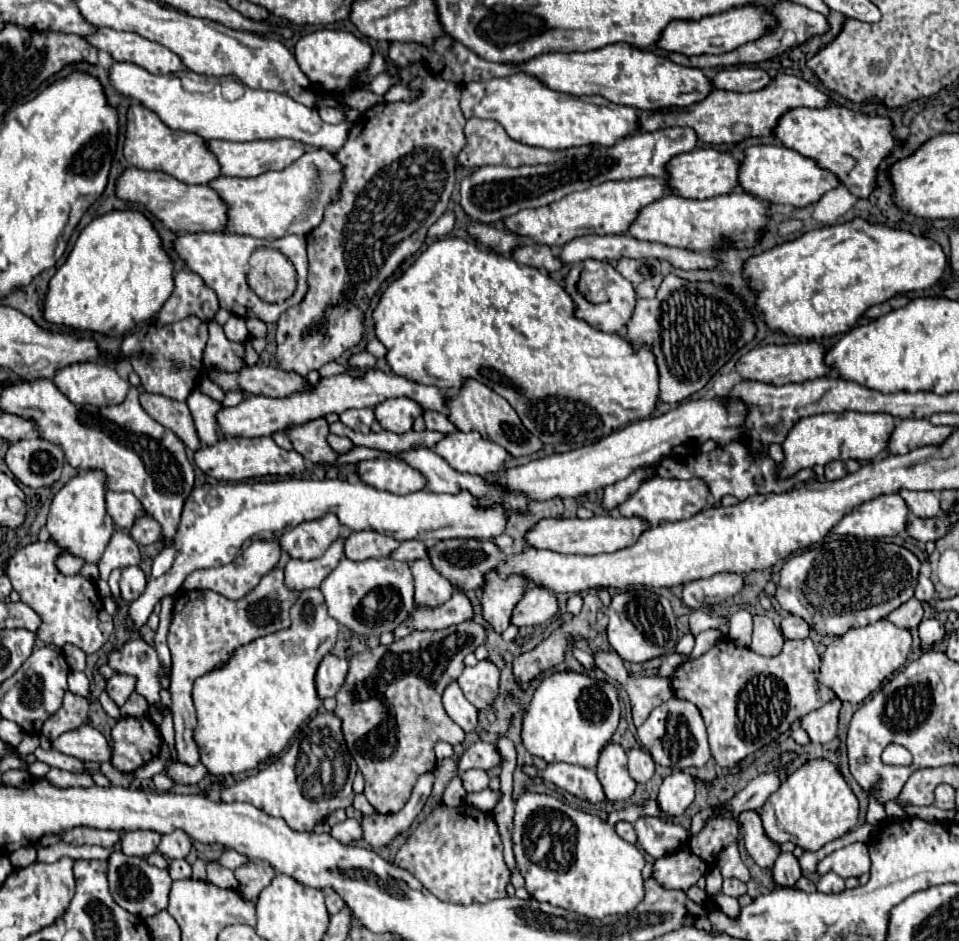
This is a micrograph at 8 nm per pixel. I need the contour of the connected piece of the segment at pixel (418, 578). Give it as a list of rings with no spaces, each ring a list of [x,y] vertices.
[[[429,560],[413,562],[411,574],[415,586],[415,608],[437,608],[451,598],[453,586],[431,568]]]

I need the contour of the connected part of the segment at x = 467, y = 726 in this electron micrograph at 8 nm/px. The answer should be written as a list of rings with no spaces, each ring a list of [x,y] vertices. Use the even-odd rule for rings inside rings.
[[[457,682],[449,684],[443,692],[443,706],[453,722],[457,722],[465,732],[473,732],[477,728],[477,708],[463,696]]]

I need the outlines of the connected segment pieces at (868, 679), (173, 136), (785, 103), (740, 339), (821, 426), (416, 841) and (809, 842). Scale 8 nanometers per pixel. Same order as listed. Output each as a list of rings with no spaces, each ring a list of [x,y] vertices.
[[[883,618],[865,628],[853,628],[843,636],[837,636],[821,656],[821,670],[817,674],[817,680],[829,686],[841,702],[859,704],[871,692],[875,692],[887,676],[891,676],[905,664],[909,650],[909,630],[901,630]]]
[[[133,102],[127,110],[123,156],[125,156],[127,164],[131,164],[135,168],[161,170],[185,184],[207,184],[209,180],[213,180],[221,174],[217,158],[207,150],[205,140],[201,136],[189,134],[189,132],[173,132],[159,120],[159,116],[155,112],[143,108],[137,102]]]
[[[779,74],[775,76],[769,86],[765,86],[765,90],[757,90],[757,92],[749,92],[749,94],[739,94],[739,92],[727,92],[727,90],[717,90],[713,88],[709,92],[709,98],[703,98],[701,102],[695,102],[693,106],[687,108],[679,108],[675,114],[673,110],[659,110],[659,112],[641,112],[639,120],[639,130],[641,132],[653,132],[665,126],[687,126],[693,128],[697,138],[709,144],[735,144],[741,142],[749,136],[769,136],[773,134],[773,128],[779,120],[781,114],[785,114],[791,108],[799,108],[799,106],[807,106],[807,108],[825,108],[829,104],[829,98],[817,90],[813,84],[805,82],[803,78],[797,76],[789,76],[789,74]]]
[[[667,274],[657,290],[657,296],[651,300],[637,300],[631,320],[627,322],[627,336],[633,346],[649,346],[655,354],[659,368],[659,402],[677,404],[693,392],[701,390],[707,380],[731,358],[737,348],[743,348],[747,340],[755,334],[755,324],[745,310],[741,298],[733,296],[727,288],[715,286],[711,282],[687,282],[675,274]]]
[[[841,412],[841,414],[817,414],[803,418],[793,426],[787,440],[783,442],[785,460],[779,464],[779,476],[787,478],[803,468],[813,468],[815,464],[825,466],[831,460],[875,460],[887,452],[889,434],[895,428],[895,418],[891,414],[861,414],[861,412]]]
[[[439,804],[417,824],[409,840],[399,848],[393,862],[409,870],[431,894],[435,894],[443,902],[453,904],[471,904],[471,902],[485,904],[495,898],[505,898],[507,896],[505,886],[511,878],[511,872],[507,870],[503,860],[503,844],[493,816],[471,808],[449,808],[445,804]]]
[[[813,758],[785,778],[777,792],[773,792],[761,812],[765,834],[777,842],[793,842],[803,850],[819,850],[827,842],[841,838],[855,828],[859,816],[859,802],[837,766],[825,758]]]

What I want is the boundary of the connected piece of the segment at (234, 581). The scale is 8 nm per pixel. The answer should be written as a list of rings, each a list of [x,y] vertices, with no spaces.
[[[255,540],[231,564],[217,566],[217,568],[207,568],[207,570],[195,570],[193,574],[189,574],[189,578],[185,578],[183,588],[185,590],[205,590],[207,588],[207,590],[213,590],[217,594],[223,594],[229,600],[239,600],[245,594],[249,594],[269,570],[273,570],[277,566],[279,554],[281,554],[281,548],[279,548],[277,542]]]

